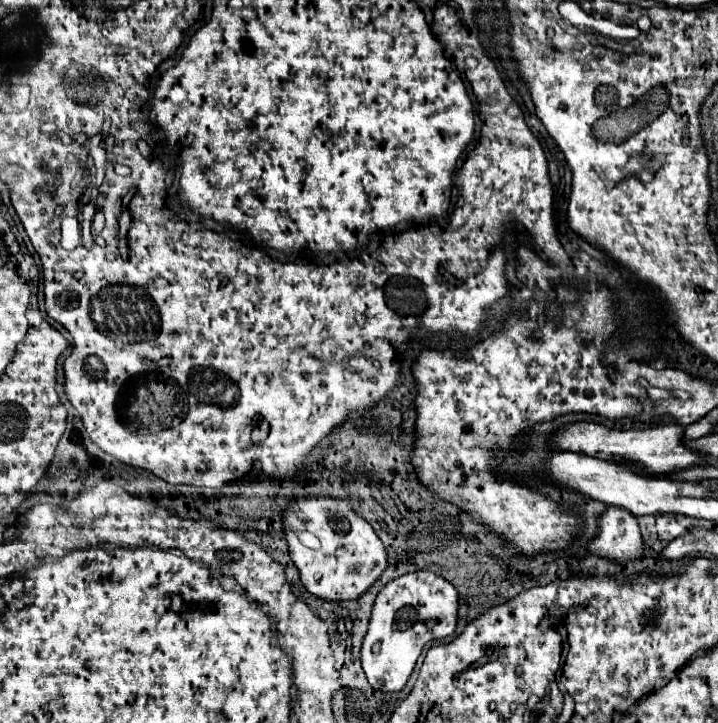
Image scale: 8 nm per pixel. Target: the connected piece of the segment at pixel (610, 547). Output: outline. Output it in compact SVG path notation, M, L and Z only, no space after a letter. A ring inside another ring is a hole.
M607 506L597 520L599 534L587 542L587 552L617 564L639 560L643 556L641 532L629 532L629 524L637 524L629 510Z

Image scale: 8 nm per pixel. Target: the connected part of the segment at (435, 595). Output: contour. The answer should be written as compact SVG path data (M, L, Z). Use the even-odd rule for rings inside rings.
M419 570L419 572L411 572L411 574L405 574L405 576L391 580L375 598L369 630L367 630L367 636L363 640L363 648L361 648L361 664L363 664L363 670L365 670L369 684L375 690L399 692L405 686L405 682L409 680L423 646L429 640L441 640L441 638L447 638L455 632L457 610L459 610L459 596L455 592L455 586L433 572ZM375 644L379 644L379 652L373 652Z

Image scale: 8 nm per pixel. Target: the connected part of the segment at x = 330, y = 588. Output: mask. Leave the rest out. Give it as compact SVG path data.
M297 496L283 514L289 552L305 588L323 600L357 600L387 568L387 552L373 528L345 500Z

